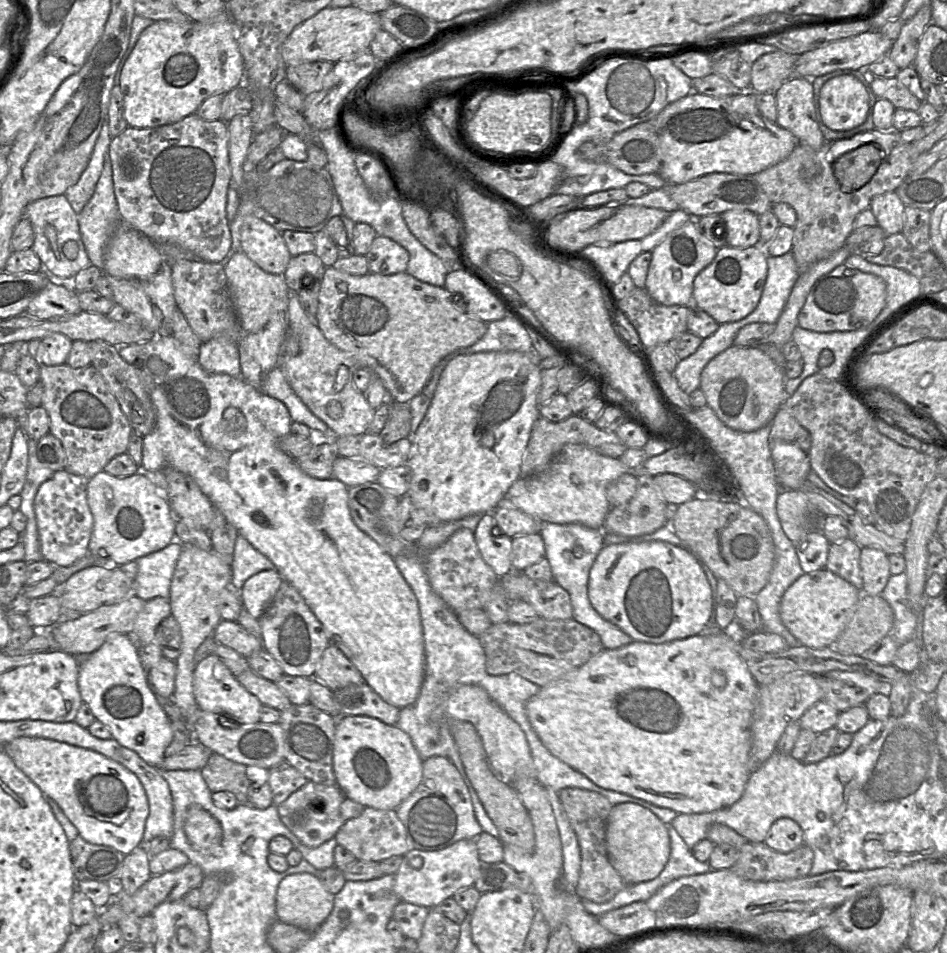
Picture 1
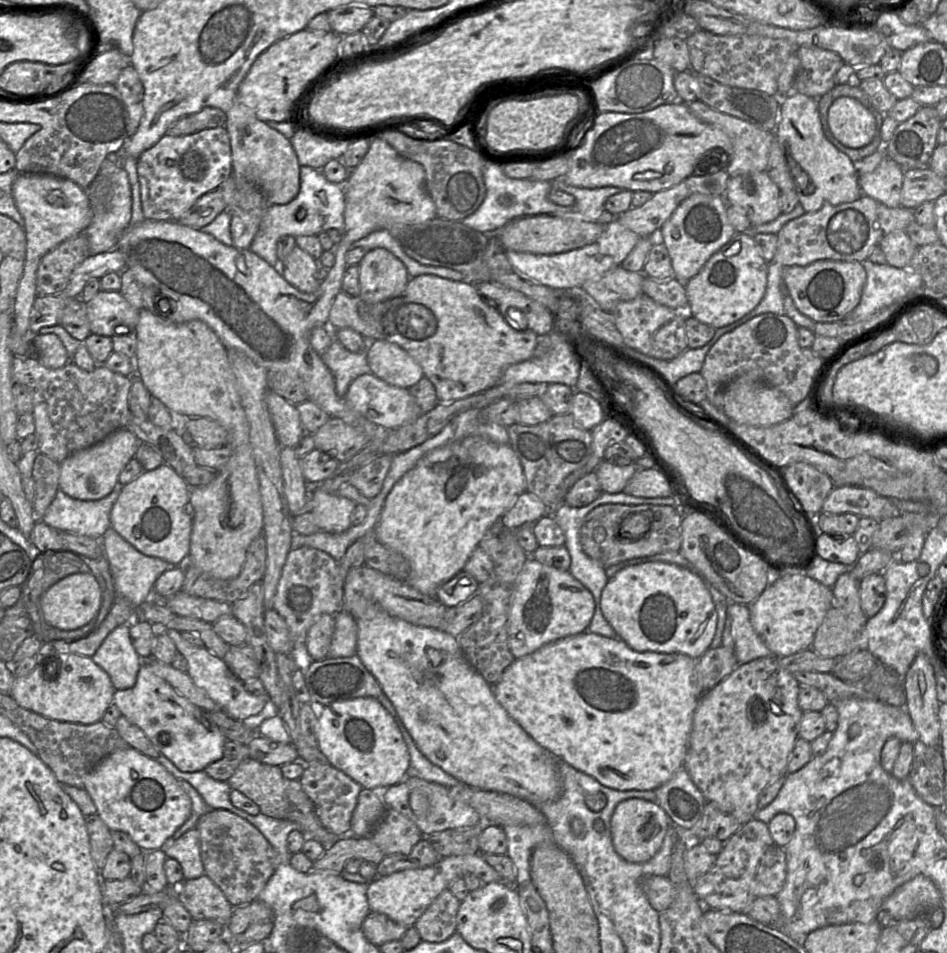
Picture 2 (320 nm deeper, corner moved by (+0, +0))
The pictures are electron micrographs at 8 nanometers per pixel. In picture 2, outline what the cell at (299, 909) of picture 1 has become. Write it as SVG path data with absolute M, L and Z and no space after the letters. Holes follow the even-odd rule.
M480 853L451 855L425 868L407 869L385 877L376 877L368 884L367 900L371 911L385 914L390 919L411 927L443 890L467 873L478 876L482 884L503 882L501 875L483 860Z

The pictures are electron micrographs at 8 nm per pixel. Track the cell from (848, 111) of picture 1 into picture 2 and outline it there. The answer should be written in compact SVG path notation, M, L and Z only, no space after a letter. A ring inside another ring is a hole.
M837 98L829 108L828 126L845 147L860 149L873 139L876 123L873 115L856 99Z

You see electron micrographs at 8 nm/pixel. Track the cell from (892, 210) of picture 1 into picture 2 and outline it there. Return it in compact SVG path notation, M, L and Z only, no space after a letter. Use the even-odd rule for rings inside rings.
M884 157L873 171L859 175L862 194L891 208L901 206L904 172L892 158Z

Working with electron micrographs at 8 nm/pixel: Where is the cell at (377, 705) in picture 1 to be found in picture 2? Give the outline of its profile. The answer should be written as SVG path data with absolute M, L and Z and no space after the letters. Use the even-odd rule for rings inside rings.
M356 655L313 661L304 673L304 679L312 702L319 703L321 706L360 697L378 699L383 694L381 686L375 677L366 669Z

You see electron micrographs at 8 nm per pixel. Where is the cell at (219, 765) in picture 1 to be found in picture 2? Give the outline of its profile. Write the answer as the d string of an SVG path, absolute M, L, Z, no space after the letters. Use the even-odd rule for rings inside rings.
M251 758L243 760L234 774L227 780L233 790L238 790L254 801L260 813L266 816L297 823L307 838L320 842L325 850L331 848L340 839L324 828L314 808L313 802L303 791L299 780L289 780L281 772L280 766L272 766L255 761Z

